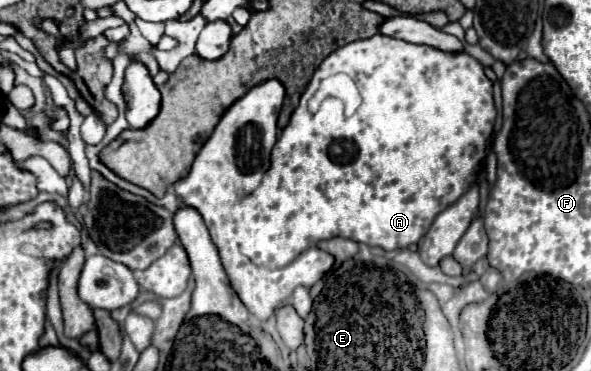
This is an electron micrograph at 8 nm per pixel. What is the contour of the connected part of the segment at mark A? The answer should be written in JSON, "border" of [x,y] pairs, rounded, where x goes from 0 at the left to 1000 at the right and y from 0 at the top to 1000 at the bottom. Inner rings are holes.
{"border":[[[635,92],[628,102],[601,108],[594,119],[570,129],[533,189],[516,253],[509,259],[506,286],[492,307],[486,345],[475,356],[469,388],[462,394],[459,453],[442,480],[442,501],[431,507],[428,523],[418,528],[408,550],[411,555],[411,593],[408,593],[408,620],[404,620],[408,679],[428,712],[479,722],[482,712],[496,706],[516,668],[536,658],[540,647],[553,647],[553,642],[567,642],[567,636],[594,642],[601,652],[614,652],[624,663],[641,663],[648,674],[679,674],[679,668],[689,668],[692,658],[706,658],[716,642],[716,631],[726,620],[729,598],[736,593],[736,582],[743,571],[750,571],[756,555],[772,544],[804,491],[812,493],[821,480],[821,450],[814,450],[810,437],[821,420],[821,383],[824,383],[821,356],[834,350],[838,318],[841,318],[841,291],[834,275],[834,226],[821,205],[817,178],[794,146],[756,146],[756,140],[736,135],[729,124],[695,119],[695,113],[672,108],[672,102],[662,102],[651,92]],[[543,286],[560,286],[560,296],[580,291],[584,313],[547,307],[540,296]]]}

